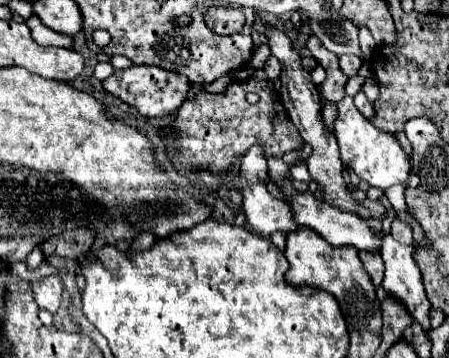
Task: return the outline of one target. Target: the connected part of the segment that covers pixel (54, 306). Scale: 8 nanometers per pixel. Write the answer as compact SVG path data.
M50 275L44 277L40 281L30 283L32 287L32 297L38 305L38 309L46 309L50 313L56 313L60 307L60 299L62 299L62 279L58 275Z

